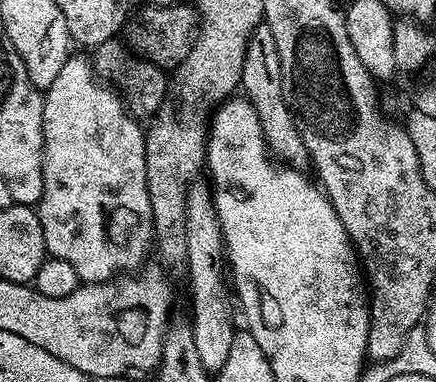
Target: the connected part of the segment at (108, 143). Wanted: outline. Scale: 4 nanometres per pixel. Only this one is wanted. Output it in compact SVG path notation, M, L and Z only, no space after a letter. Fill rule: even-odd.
M73 53L62 64L62 72L43 91L44 111L44 159L42 160L42 196L38 213L42 224L44 249L51 257L66 260L74 272L78 272L81 283L108 282L117 277L116 265L120 253L128 246L128 234L108 226L108 217L115 210L136 210L136 250L144 254L150 250L154 238L150 192L146 188L146 144L145 131L141 123L128 112L127 105L119 93L96 73L96 67L87 57Z

